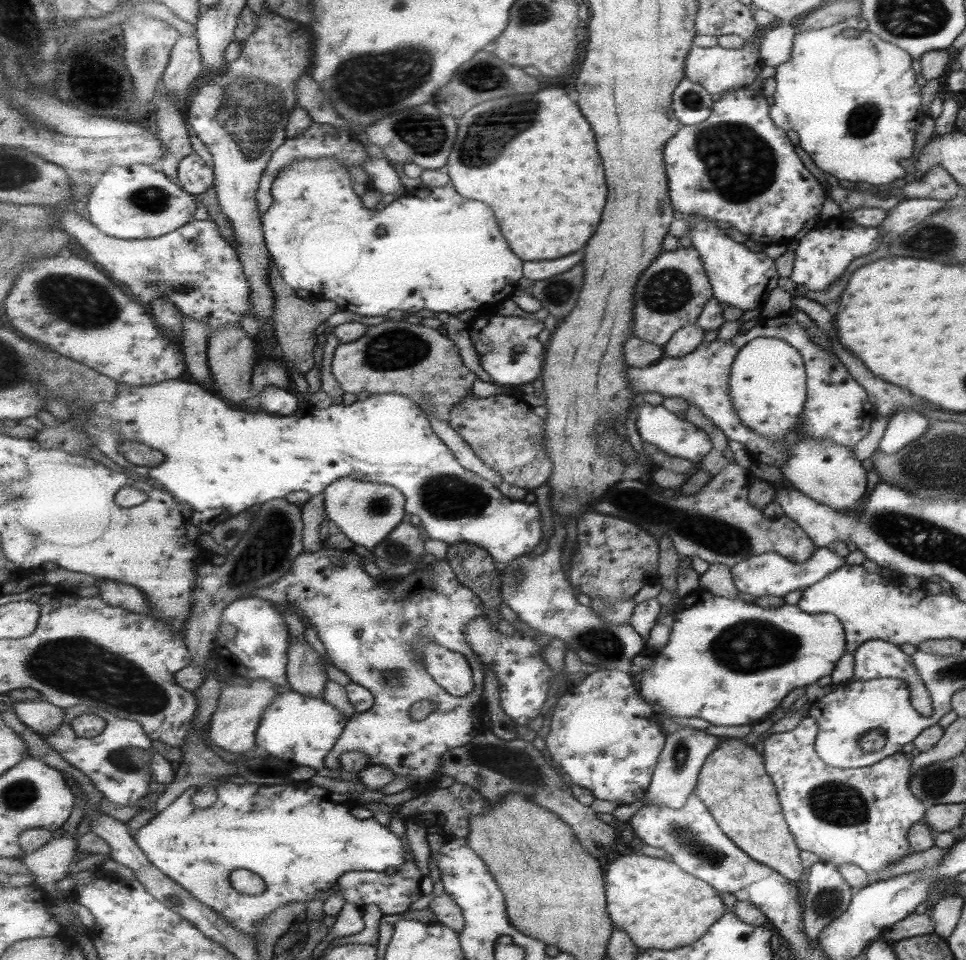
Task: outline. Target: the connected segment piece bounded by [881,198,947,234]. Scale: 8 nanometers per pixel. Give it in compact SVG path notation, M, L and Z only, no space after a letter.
M899 198L897 205L893 209L886 211L885 218L881 226L887 232L903 234L923 218L935 214L946 206L946 201L937 199L920 199L920 198Z

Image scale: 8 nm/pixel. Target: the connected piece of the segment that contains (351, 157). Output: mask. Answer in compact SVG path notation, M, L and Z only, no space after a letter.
M313 123L304 133L301 133L298 137L288 138L283 147L280 147L275 151L275 154L270 158L269 166L263 173L263 178L260 181L259 190L259 210L265 214L269 208L272 207L274 203L273 186L274 182L277 180L279 173L294 160L297 159L337 159L343 161L350 170L350 173L354 178L354 189L359 193L359 196L367 194L369 190L373 189L371 185L372 178L370 174L364 169L364 162L369 158L369 154L365 152L365 146L363 144L357 144L355 140L351 140L351 136L337 130L337 128L331 126L330 124Z

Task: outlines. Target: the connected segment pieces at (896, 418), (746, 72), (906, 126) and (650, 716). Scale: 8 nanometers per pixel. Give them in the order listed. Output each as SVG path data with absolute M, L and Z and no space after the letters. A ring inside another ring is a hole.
M913 411L894 412L889 416L878 447L882 453L893 454L907 443L927 432L929 422L921 414Z
M747 44L740 49L725 48L721 45L711 48L703 48L694 45L686 60L686 77L697 84L704 86L704 88L707 89L707 92L710 92L711 94L728 92L728 90L732 90L734 88L736 90L746 88L749 84L753 84L753 82L759 78L761 70L763 70L763 60L760 55L760 46L757 49L759 49L759 52L757 52L757 50L753 47L747 46Z
M851 16L839 21L837 24L832 24L827 28L818 28L817 30L805 30L796 32L792 38L790 57L781 64L778 64L775 69L775 74L772 76L775 79L775 90L770 94L772 103L770 106L770 117L778 128L793 130L799 138L801 148L809 154L809 157L814 162L815 166L831 176L835 176L837 180L849 180L849 182L867 182L867 184L889 184L895 183L896 186L908 178L902 165L899 165L899 160L910 159L913 152L914 134L916 127L920 124L923 116L921 112L921 95L920 87L915 83L915 73L911 68L911 57L902 48L881 40L872 32L867 30L866 20L862 16ZM845 28L853 28L859 30L859 35L853 38L847 38L841 34Z
M601 669L600 671L588 674L579 685L570 687L567 692L560 697L553 711L550 730L545 739L545 744L550 752L551 758L560 764L562 773L571 783L588 789L597 799L610 800L611 802L616 802L618 805L633 804L633 802L637 802L637 800L641 800L641 798L646 796L659 759L666 747L665 738L667 738L667 736L661 732L659 719L661 719L661 716L655 716L655 708L653 708L649 700L646 700L646 697L642 695L642 691L636 684L635 677L633 677L631 673L621 670Z

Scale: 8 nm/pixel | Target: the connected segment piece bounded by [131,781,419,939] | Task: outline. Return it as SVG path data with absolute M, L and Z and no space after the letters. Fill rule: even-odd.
M227 781L222 786L217 786L217 800L204 809L194 806L191 802L193 794L199 789L200 787L188 788L185 794L179 796L153 820L148 821L143 828L131 831L131 836L156 868L179 882L197 900L226 916L230 924L234 924L235 928L252 938L259 936L259 924L263 918L273 914L277 908L293 901L306 903L315 899L317 892L335 888L335 884L338 884L341 876L347 872L373 870L396 873L405 862L419 864L414 855L409 855L410 844L391 832L389 827L383 826L374 816L368 819L355 818L351 814L351 806L354 803L344 795L335 794L325 788L305 782L297 788L293 784L239 786ZM263 798L269 798L269 806L263 804ZM235 868L249 868L263 876L267 882L265 894L249 896L237 892L229 880L231 870Z

